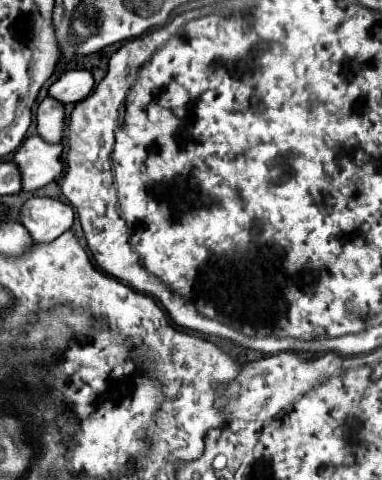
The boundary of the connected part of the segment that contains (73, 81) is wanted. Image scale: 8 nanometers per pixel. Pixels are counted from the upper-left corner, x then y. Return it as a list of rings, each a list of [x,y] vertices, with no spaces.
[[[67,70],[49,86],[49,96],[63,104],[77,104],[87,98],[91,88],[93,88],[91,72]]]

